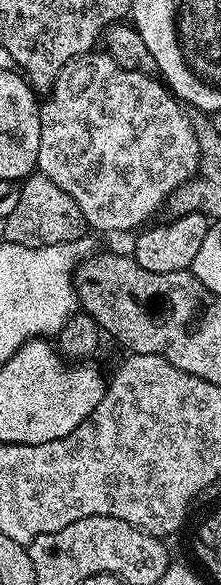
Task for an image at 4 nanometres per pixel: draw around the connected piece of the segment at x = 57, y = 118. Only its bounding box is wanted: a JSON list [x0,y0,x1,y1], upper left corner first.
[37,53,201,232]

